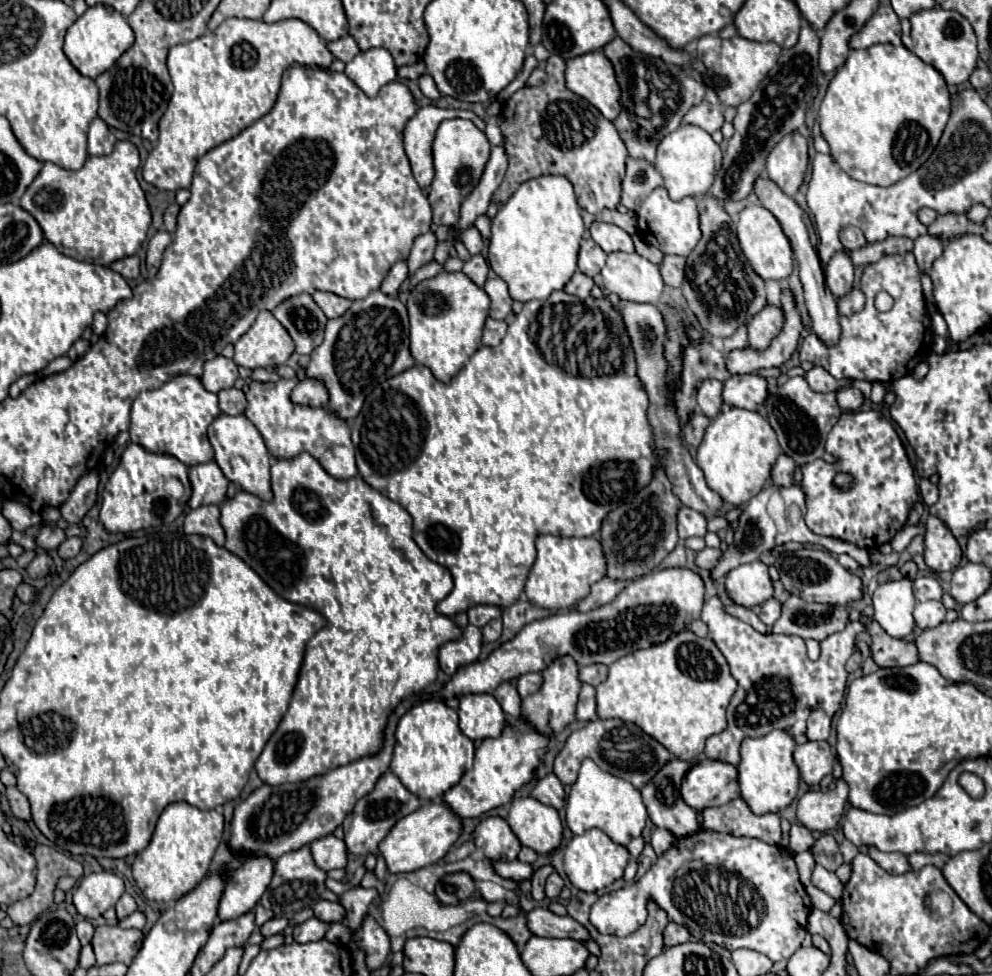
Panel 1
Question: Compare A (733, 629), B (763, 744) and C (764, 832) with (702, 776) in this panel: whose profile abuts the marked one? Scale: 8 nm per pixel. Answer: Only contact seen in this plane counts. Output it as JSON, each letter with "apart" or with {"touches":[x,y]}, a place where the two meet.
{"A":{"touches":[721,761]},"B":{"touches":[737,781]},"C":{"touches":[721,805]}}

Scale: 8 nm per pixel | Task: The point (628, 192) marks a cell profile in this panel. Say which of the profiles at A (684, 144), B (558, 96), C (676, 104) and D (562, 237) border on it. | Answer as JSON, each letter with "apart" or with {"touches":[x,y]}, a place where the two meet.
{"A":{"touches":[659,172]},"B":{"touches":[622,179]},"C":{"touches":[640,158]},"D":"apart"}

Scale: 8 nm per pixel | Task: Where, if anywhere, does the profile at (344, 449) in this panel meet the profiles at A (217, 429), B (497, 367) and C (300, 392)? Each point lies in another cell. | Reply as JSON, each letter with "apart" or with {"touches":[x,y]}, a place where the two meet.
{"A":{"touches":[259,434]},"B":{"touches":[355,448]},"C":{"touches":[302,404]}}

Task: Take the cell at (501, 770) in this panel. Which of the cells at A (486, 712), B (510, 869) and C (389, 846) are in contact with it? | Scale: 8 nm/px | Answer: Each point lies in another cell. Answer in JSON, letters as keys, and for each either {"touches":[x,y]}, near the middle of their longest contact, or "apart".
{"A":{"touches":[496,736]},"B":"apart","C":{"touches":[451,811]}}

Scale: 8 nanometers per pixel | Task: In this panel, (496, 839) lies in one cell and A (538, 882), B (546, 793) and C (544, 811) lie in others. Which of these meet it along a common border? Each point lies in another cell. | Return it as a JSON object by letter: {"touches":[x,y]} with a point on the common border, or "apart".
{"A":"apart","B":"apart","C":{"touches":[513,831]}}

